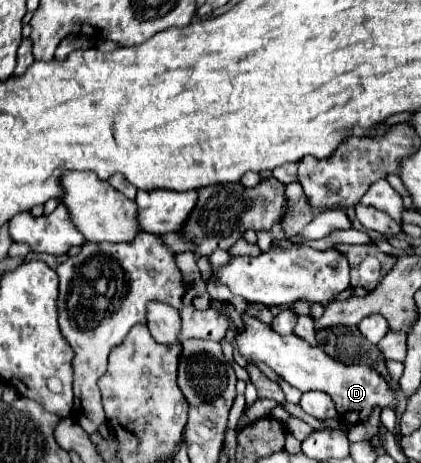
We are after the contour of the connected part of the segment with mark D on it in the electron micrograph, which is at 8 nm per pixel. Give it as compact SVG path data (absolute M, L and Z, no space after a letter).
M243 313L243 329L235 331L235 347L249 363L265 363L277 375L281 375L289 385L297 387L299 391L323 391L333 397L339 417L345 423L365 423L371 415L375 405L395 407L395 393L391 391L389 383L371 367L367 365L343 365L329 355L325 355L319 347L311 347L305 339L297 335L279 335L269 323Z

